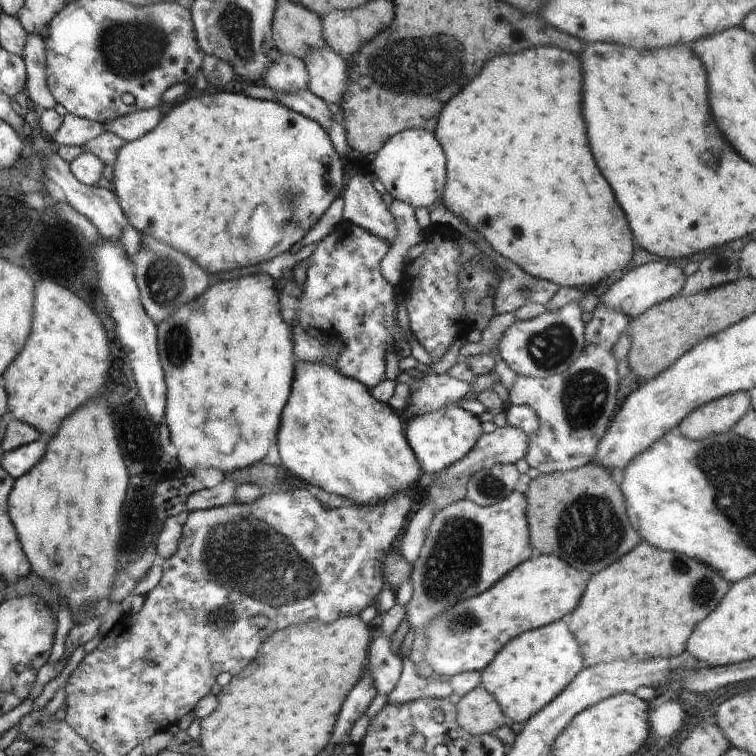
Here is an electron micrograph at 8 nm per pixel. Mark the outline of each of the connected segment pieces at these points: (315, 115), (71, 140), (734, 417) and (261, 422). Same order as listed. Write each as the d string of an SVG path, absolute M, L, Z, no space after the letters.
M310 89L298 90L294 94L277 94L276 98L284 106L294 110L294 112L298 112L298 114L314 120L314 122L318 122L324 130L328 130L332 120L334 120L334 115L328 104L319 96L316 96Z
M69 113L62 117L62 126L58 132L51 134L51 137L55 146L74 145L83 147L84 144L88 144L90 140L94 140L104 131L106 131L104 123L94 122Z
M749 392L729 394L696 408L677 428L690 440L702 440L712 434L730 432L750 407Z
M266 273L246 274L236 280L218 282L198 298L174 310L168 320L156 325L158 354L168 386L165 421L173 457L184 468L192 471L216 468L223 474L230 474L260 462L274 443L284 406L292 392L296 361L293 327L284 322L278 308L281 285Z

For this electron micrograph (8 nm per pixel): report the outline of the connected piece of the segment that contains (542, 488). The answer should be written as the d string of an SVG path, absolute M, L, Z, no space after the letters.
M594 461L578 470L540 474L522 489L528 501L526 518L531 548L536 550L538 547L541 554L556 554L578 572L590 572L590 574L600 572L610 564L614 564L616 560L620 560L640 542L638 534L630 526L620 487L612 479L610 470L602 468Z

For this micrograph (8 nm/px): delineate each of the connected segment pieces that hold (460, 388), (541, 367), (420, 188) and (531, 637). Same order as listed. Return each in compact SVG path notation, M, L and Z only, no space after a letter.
M402 371L395 381L396 384L406 385L412 392L410 394L412 402L409 404L412 407L412 413L411 417L406 419L406 423L414 416L424 416L434 410L452 407L462 398L466 398L468 392L472 392L471 382L456 379L447 373L428 375L416 383L410 374Z
M570 302L564 307L555 311L547 310L545 313L528 320L516 320L507 330L502 333L499 340L499 352L502 360L508 368L514 370L517 375L525 377L548 378L554 374L562 374L578 356L584 348L585 323L582 321L583 310L579 302Z
M408 129L390 137L388 142L368 160L367 171L380 180L392 198L415 209L431 209L441 202L446 182L447 162L440 142L424 129Z
M564 621L523 632L507 642L481 671L480 687L494 696L504 716L526 722L552 702L584 668L583 654Z

